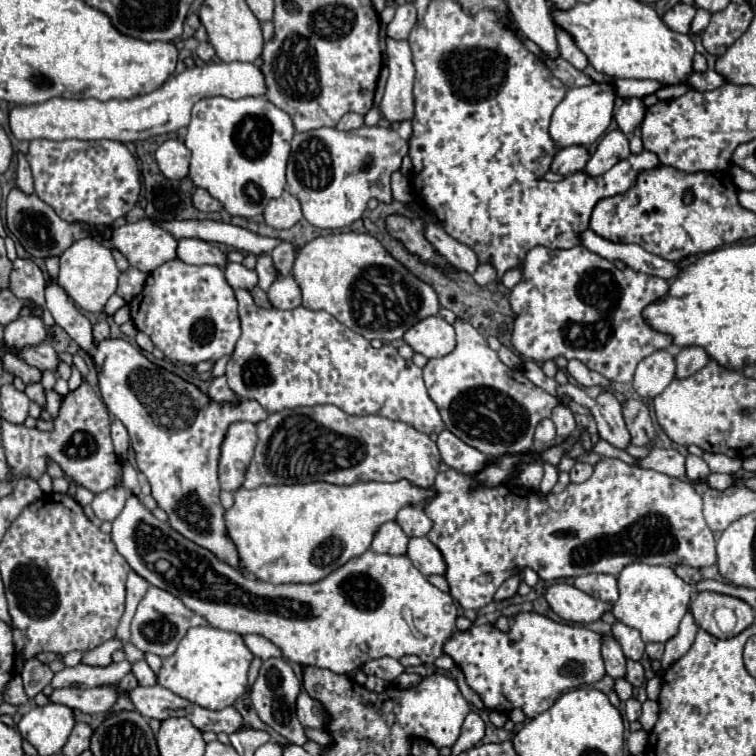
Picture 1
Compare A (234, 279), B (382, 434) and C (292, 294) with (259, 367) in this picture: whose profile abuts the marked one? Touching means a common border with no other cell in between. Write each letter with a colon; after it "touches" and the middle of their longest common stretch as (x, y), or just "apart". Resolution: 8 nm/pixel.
A: touches (243, 288)
B: touches (353, 414)
C: touches (285, 309)

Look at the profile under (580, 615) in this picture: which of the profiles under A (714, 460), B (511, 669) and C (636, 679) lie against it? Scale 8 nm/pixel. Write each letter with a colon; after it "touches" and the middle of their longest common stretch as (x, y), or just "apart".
A: apart
B: touches (574, 623)
C: apart

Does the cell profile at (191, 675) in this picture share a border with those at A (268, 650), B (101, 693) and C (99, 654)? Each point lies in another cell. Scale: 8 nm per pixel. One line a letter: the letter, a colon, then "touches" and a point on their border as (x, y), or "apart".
A: touches (247, 646)
B: apart
C: apart

